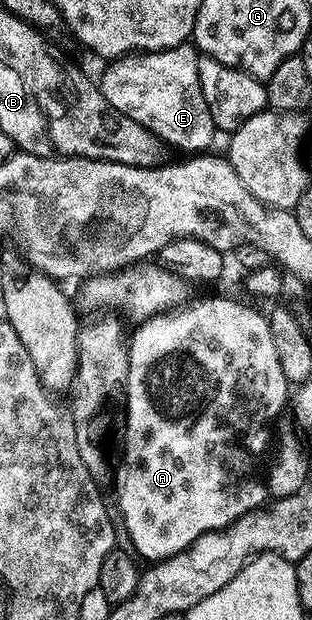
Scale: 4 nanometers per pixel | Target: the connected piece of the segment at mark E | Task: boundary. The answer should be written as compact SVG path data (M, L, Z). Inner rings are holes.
M131 53L113 60L98 84L108 103L118 111L138 121L171 146L200 153L209 148L207 145L216 135L213 113L201 85L200 57L178 54L182 53ZM132 73L140 77L144 85L132 81Z

